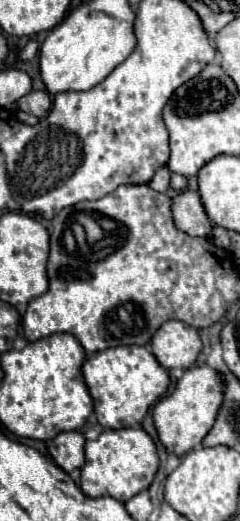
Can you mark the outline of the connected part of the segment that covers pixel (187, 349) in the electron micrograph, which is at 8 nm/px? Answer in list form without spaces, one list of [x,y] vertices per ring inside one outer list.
[[[167,320],[151,340],[151,352],[163,368],[189,368],[199,352],[201,352],[201,338],[197,328],[181,322],[181,320]]]

